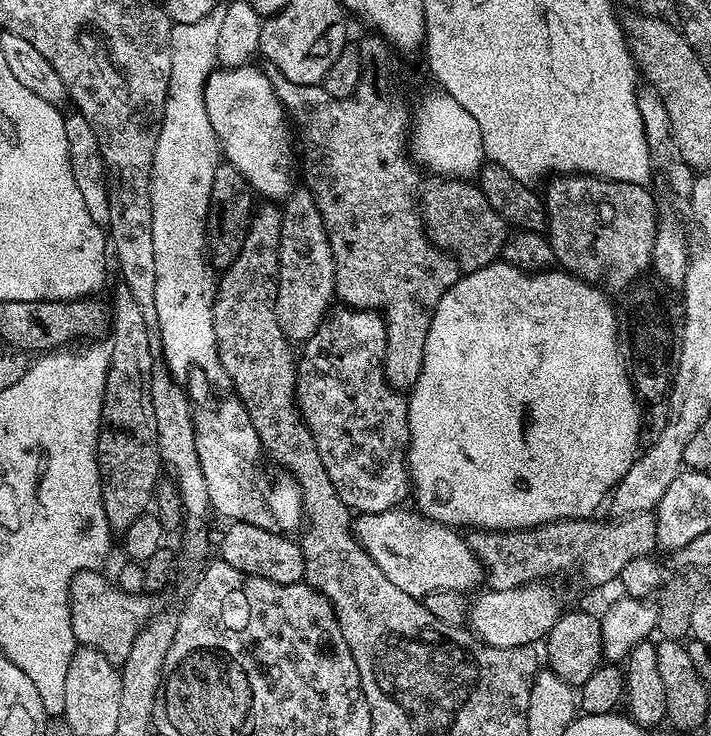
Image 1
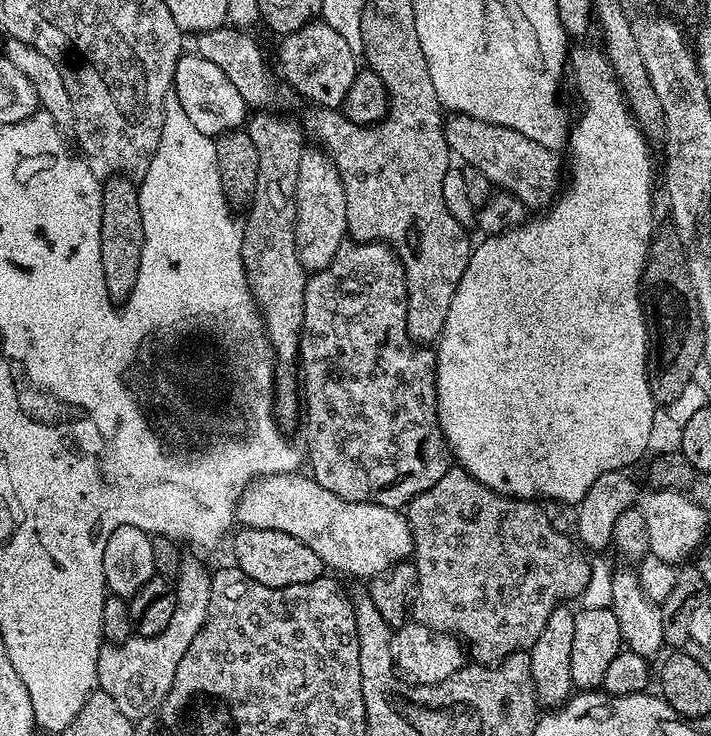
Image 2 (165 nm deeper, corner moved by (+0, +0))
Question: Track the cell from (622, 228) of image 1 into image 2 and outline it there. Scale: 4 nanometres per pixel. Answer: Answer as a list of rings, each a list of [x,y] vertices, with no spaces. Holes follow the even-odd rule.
[[[459,114],[445,119],[444,133],[448,151],[455,159],[457,156],[465,165],[476,167],[497,189],[517,196],[525,209],[547,209],[561,191],[561,153],[555,148],[542,146],[542,142],[534,142],[534,138],[526,138],[526,134],[510,130],[510,126],[498,126],[494,122],[482,122]]]

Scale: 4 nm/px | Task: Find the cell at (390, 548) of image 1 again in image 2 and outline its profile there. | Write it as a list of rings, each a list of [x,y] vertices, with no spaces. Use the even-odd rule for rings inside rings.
[[[283,472],[278,475],[256,477],[243,489],[237,501],[234,509],[237,521],[247,528],[280,530],[284,534],[290,534],[300,542],[305,542],[314,554],[318,554],[325,567],[334,568],[352,576],[371,578],[411,557],[412,528],[409,526],[407,517],[399,509],[338,498],[336,494],[330,493],[330,490],[318,485],[311,475],[302,476],[301,474],[300,472]]]

